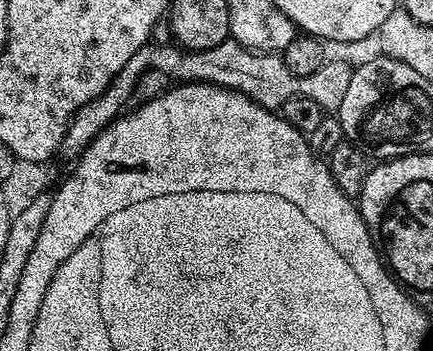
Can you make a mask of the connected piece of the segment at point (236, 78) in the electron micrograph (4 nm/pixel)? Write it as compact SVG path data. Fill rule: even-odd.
M233 37L226 38L224 43L216 47L183 50L177 55L182 58L184 71L183 84L210 84L225 89L232 89L250 97L265 109L280 111L289 99L304 97L315 100L322 110L328 113L337 112L341 100L352 81L353 66L346 62L330 62L322 65L314 75L295 75L288 68L281 54L250 51L243 42Z

